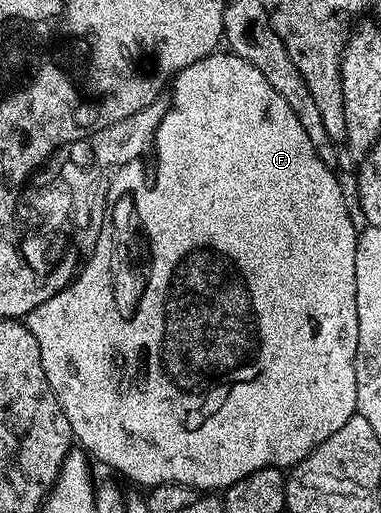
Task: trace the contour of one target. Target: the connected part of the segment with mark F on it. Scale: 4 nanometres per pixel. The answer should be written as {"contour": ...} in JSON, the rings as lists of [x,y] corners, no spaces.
{"contour":[[[216,51],[205,59],[182,69],[173,78],[173,84],[169,89],[170,93],[168,111],[159,123],[159,130],[155,132],[157,146],[159,145],[159,165],[154,166],[153,172],[159,176],[159,197],[163,197],[163,205],[167,205],[167,209],[171,209],[171,213],[163,213],[163,225],[167,225],[167,233],[163,233],[163,237],[155,237],[155,269],[151,269],[151,289],[147,289],[147,297],[143,297],[143,309],[139,309],[139,317],[135,317],[135,321],[131,321],[131,325],[127,325],[127,321],[119,319],[116,312],[105,311],[107,289],[99,289],[99,281],[83,281],[83,283],[77,283],[77,287],[71,286],[70,283],[64,284],[59,292],[54,293],[48,301],[41,303],[33,312],[27,314],[25,324],[27,330],[33,335],[33,339],[37,339],[37,347],[41,347],[41,367],[45,371],[45,379],[49,379],[49,387],[53,387],[59,400],[59,406],[69,419],[72,438],[96,462],[99,460],[101,464],[116,469],[120,473],[120,475],[118,474],[120,478],[128,477],[129,480],[136,481],[135,485],[139,487],[150,487],[161,483],[181,483],[193,486],[196,491],[222,491],[228,489],[233,483],[237,483],[237,479],[245,479],[245,475],[249,475],[253,471],[262,469],[290,470],[306,459],[317,446],[325,443],[325,439],[329,439],[329,435],[333,435],[333,431],[341,431],[341,427],[345,427],[345,423],[349,423],[349,419],[356,416],[357,275],[355,274],[355,243],[357,228],[355,229],[354,223],[351,222],[351,213],[347,210],[347,197],[343,194],[338,179],[335,178],[336,170],[325,164],[321,155],[317,155],[313,143],[309,143],[309,135],[305,135],[305,127],[301,127],[301,122],[297,120],[297,115],[293,115],[289,103],[285,103],[285,99],[281,99],[281,95],[277,95],[277,91],[273,91],[269,79],[265,79],[265,75],[261,75],[261,71],[257,71],[257,67],[253,67],[253,63],[241,59],[230,51]]]}

